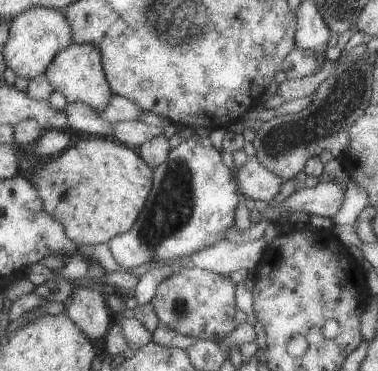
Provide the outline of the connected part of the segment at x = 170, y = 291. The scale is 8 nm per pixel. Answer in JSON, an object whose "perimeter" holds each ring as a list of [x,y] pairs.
{"perimeter":[[[184,268],[164,280],[151,301],[159,326],[175,331],[194,341],[224,340],[236,327],[236,285],[229,277],[200,268]]]}

